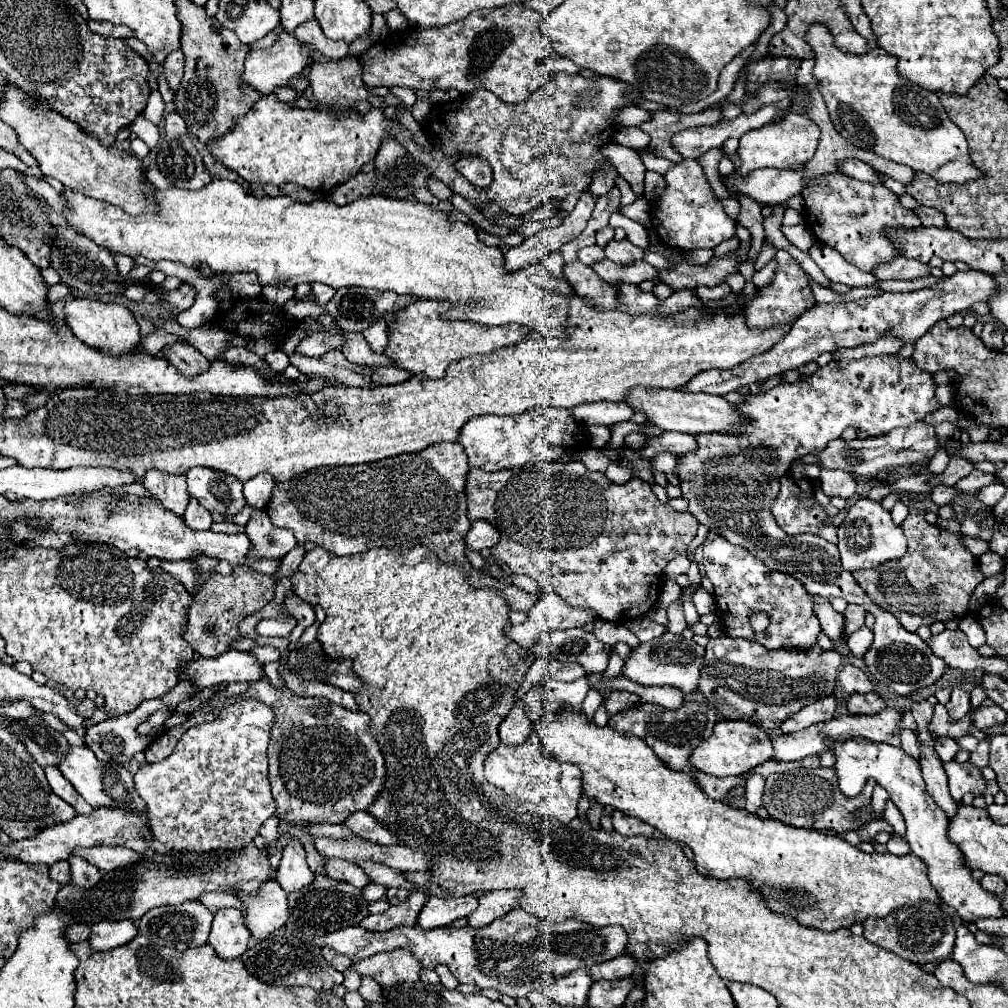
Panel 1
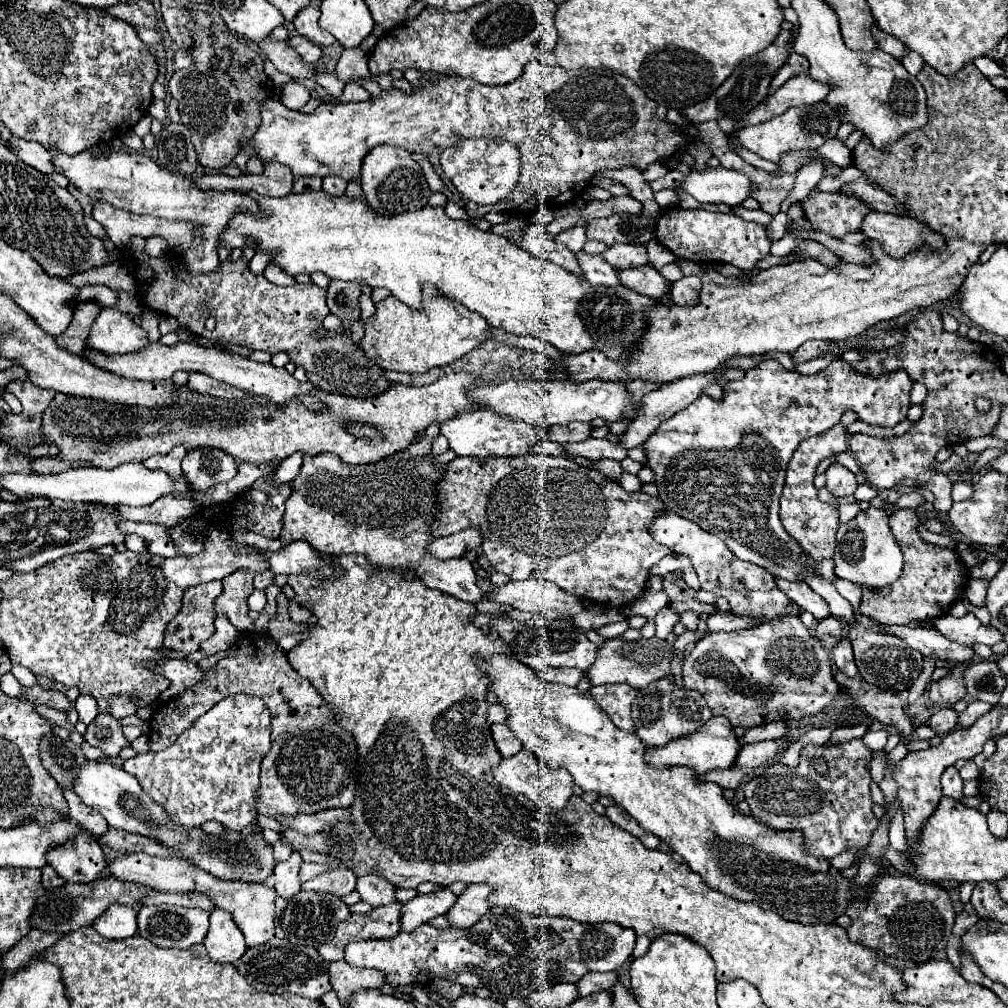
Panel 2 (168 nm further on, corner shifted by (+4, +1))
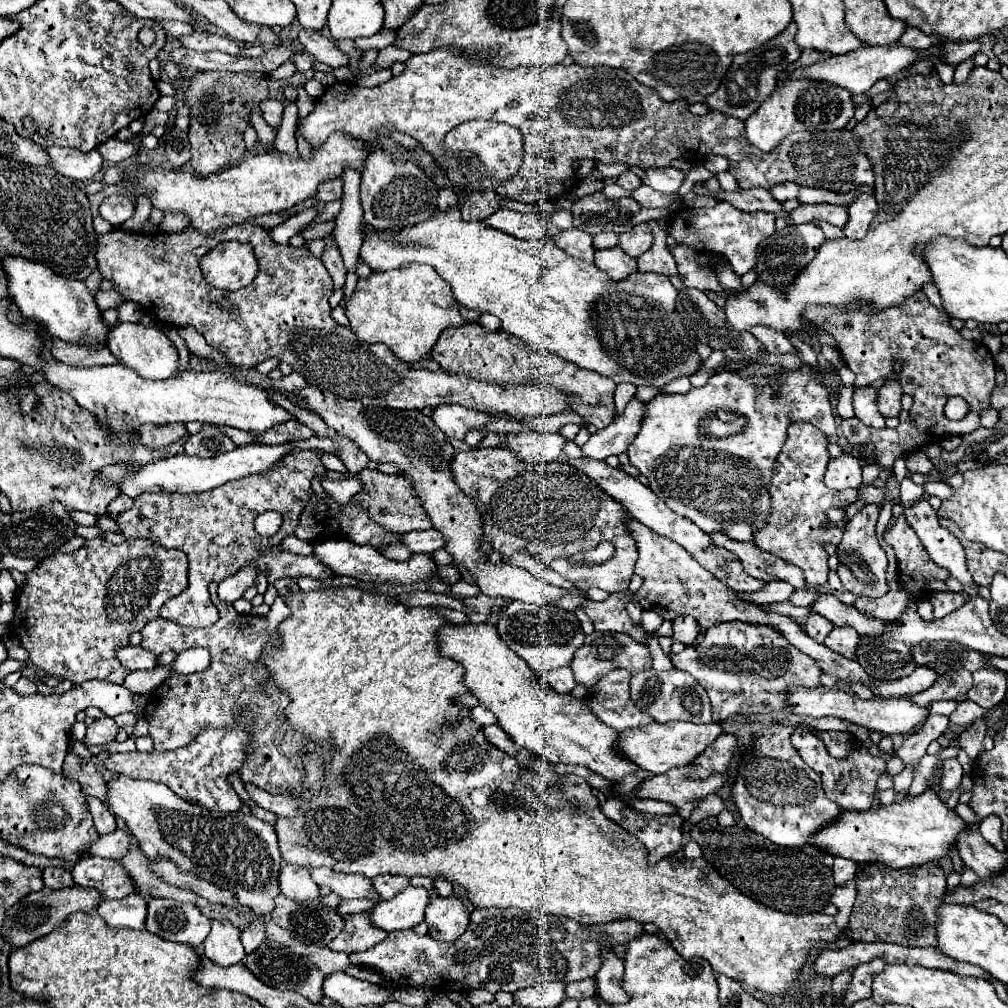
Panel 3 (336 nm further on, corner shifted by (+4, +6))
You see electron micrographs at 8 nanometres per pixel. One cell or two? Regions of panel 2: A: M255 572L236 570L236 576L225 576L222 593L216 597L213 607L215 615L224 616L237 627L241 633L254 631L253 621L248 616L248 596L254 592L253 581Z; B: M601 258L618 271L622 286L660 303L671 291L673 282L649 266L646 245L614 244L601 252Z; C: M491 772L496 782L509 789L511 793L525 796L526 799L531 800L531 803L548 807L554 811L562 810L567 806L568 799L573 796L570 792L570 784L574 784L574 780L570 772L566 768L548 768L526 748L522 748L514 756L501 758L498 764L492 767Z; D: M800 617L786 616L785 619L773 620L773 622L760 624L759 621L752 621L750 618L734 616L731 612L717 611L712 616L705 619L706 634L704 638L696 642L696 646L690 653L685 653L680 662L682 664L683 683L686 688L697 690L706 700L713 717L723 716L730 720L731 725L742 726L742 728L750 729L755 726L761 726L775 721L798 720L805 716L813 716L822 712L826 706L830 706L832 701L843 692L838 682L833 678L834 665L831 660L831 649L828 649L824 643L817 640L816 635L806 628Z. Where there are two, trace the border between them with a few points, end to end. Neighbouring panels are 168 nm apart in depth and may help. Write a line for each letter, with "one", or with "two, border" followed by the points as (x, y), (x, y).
A: one
B: two, border (648, 265), (629, 267), (618, 271)
C: one
D: two, border (759, 624), (739, 629), (710, 632), (704, 637)

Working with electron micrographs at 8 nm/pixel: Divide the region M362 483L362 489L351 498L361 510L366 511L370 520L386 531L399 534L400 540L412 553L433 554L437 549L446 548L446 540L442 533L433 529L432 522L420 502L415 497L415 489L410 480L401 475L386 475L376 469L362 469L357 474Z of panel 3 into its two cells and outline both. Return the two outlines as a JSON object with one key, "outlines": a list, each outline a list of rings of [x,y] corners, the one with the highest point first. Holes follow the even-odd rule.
{"outlines":[[[[366,468],[357,474],[357,478],[362,483],[362,489],[351,498],[351,502],[366,511],[370,520],[374,520],[384,530],[402,534],[408,533],[408,531],[423,531],[433,528],[426,511],[415,497],[415,489],[410,480],[402,478],[401,475],[386,475],[376,469]]],[[[431,529],[423,531],[408,531],[399,534],[400,540],[412,553],[433,554],[437,549],[446,548],[446,540],[442,533]]]]}

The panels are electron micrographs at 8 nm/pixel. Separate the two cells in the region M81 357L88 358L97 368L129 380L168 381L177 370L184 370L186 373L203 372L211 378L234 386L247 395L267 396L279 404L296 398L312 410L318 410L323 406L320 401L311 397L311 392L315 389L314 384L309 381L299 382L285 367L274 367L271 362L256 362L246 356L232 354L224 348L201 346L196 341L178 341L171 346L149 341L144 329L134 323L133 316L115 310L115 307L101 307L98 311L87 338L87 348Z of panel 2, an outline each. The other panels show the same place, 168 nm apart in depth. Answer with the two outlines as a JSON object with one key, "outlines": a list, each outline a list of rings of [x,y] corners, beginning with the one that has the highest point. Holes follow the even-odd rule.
{"outlines":[[[[101,307],[92,322],[87,347],[107,356],[117,356],[134,353],[148,342],[148,335],[134,323],[133,316],[115,307]]],[[[149,341],[142,348],[134,353],[107,356],[103,352],[96,352],[90,348],[85,348],[81,357],[88,358],[97,368],[102,368],[113,372],[117,376],[129,378],[129,380],[143,380],[148,382],[157,382],[160,380],[168,381],[177,370],[184,370],[186,373],[203,372],[207,376],[221,382],[226,382],[230,386],[241,390],[247,395],[267,396],[273,402],[283,404],[291,398],[300,399],[303,404],[309,406],[312,410],[322,408],[322,403],[311,397],[311,392],[315,386],[312,382],[299,382],[293,374],[289,374],[285,367],[274,367],[271,362],[256,362],[240,354],[232,354],[224,348],[211,348],[210,346],[201,346],[196,341],[180,342],[168,346],[162,342]]]]}

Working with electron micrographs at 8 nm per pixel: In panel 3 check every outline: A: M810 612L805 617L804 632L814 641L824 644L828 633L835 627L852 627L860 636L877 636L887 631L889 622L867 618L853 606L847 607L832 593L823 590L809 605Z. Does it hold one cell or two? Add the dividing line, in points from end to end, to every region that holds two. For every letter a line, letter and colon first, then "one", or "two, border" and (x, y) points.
A: two, border (814, 612), (825, 616), (834, 625)

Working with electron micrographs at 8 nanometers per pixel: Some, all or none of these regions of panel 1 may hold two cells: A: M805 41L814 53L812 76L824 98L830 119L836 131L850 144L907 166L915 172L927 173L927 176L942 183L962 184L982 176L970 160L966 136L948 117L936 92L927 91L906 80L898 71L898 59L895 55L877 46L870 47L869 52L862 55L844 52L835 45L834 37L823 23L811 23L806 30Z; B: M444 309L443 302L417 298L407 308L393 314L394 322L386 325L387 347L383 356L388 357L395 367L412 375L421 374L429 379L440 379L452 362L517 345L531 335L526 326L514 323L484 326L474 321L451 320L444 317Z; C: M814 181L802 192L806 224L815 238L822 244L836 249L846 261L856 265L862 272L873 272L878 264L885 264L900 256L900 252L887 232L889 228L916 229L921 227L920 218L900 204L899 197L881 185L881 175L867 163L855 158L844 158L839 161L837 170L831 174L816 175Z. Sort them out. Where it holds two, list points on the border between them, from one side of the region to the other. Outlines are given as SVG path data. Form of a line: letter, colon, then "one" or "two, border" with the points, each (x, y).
A: one
B: one
C: two, border (836, 170), (838, 173), (846, 174), (859, 180), (880, 184)

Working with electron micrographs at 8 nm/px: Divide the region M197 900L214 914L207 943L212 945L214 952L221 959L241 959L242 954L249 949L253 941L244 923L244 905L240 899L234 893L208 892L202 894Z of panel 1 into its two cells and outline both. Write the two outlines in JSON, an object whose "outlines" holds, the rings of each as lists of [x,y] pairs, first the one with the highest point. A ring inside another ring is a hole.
{"outlines":[[[[208,892],[202,894],[198,899],[202,905],[207,907],[212,914],[224,908],[238,908],[243,910],[244,905],[234,893]]],[[[224,908],[214,914],[207,943],[221,959],[241,959],[253,943],[244,923],[243,910]]]]}

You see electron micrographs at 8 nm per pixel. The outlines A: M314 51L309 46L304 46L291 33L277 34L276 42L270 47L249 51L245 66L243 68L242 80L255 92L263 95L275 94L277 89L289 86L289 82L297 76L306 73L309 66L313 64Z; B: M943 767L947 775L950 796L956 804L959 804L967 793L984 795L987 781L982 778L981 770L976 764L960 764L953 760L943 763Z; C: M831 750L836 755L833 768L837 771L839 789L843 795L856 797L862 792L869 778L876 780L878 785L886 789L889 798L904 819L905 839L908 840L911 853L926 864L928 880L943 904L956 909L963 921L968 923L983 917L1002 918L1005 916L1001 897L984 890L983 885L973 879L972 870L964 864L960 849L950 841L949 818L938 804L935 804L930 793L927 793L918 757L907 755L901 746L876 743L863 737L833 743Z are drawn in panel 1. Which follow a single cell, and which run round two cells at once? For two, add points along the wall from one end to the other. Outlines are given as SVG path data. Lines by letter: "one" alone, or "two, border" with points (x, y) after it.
A: one
B: one
C: one

